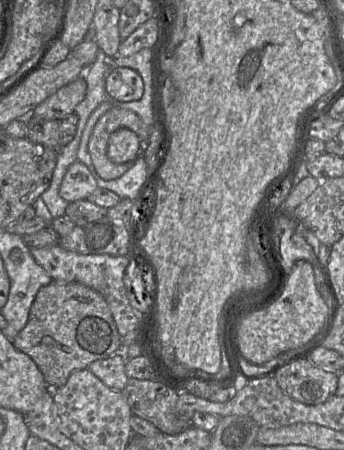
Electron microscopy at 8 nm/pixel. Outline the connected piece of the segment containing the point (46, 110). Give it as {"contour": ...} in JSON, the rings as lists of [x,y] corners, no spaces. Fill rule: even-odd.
{"contour":[[[81,76],[38,105],[32,116],[61,121],[74,113],[76,106],[85,98],[86,90],[87,82]]]}

